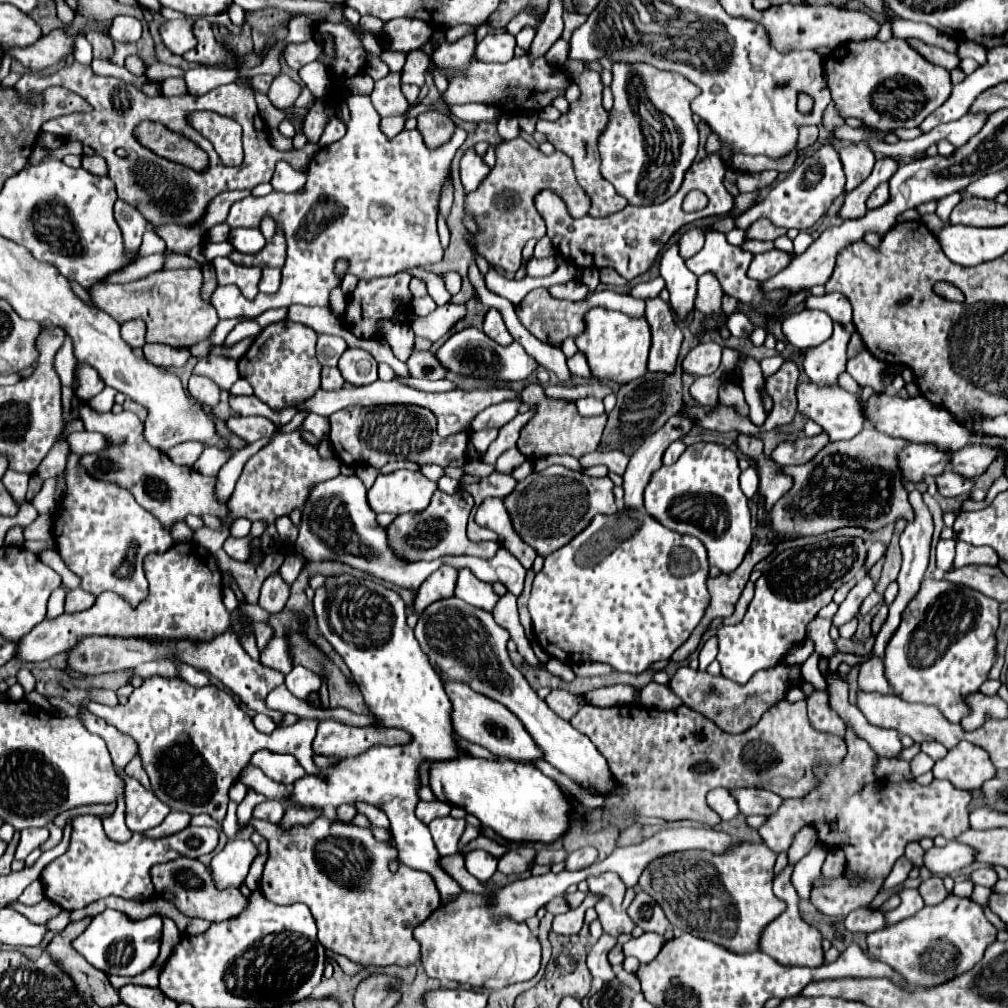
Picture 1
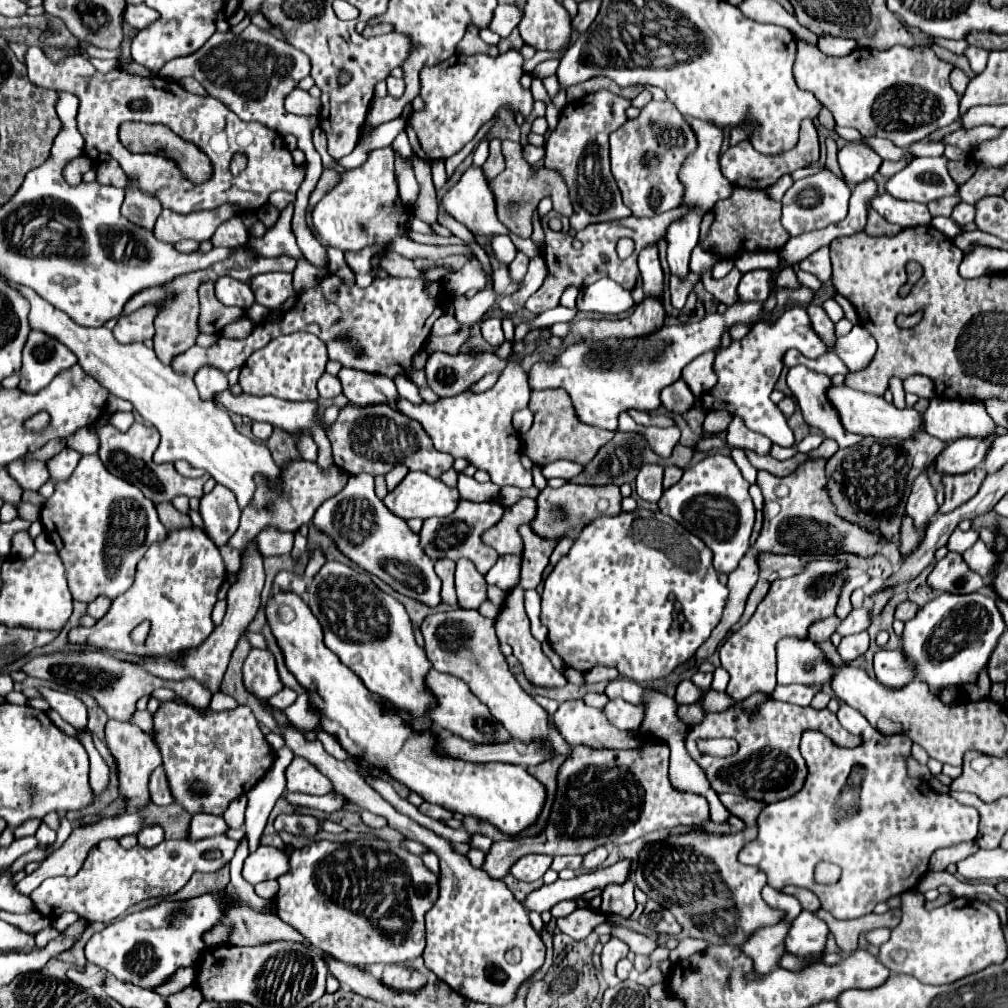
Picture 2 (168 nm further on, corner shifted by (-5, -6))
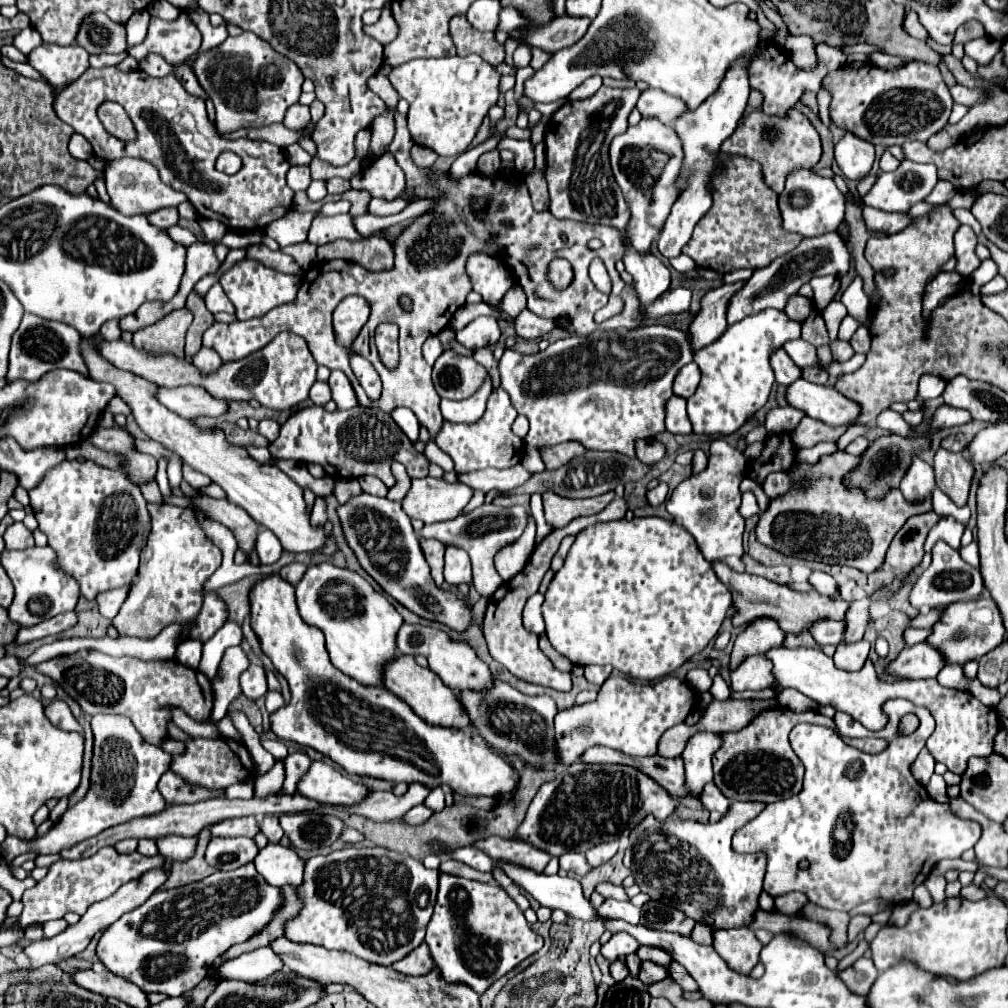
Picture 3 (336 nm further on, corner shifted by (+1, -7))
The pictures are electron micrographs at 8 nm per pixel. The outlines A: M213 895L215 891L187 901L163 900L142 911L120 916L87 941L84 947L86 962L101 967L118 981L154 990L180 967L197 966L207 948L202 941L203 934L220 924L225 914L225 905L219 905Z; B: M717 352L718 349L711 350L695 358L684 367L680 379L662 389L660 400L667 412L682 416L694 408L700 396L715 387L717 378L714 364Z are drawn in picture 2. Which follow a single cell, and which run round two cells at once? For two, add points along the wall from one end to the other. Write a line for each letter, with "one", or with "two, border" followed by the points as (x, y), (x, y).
A: one
B: two, border (680, 378), (688, 388), (697, 399)

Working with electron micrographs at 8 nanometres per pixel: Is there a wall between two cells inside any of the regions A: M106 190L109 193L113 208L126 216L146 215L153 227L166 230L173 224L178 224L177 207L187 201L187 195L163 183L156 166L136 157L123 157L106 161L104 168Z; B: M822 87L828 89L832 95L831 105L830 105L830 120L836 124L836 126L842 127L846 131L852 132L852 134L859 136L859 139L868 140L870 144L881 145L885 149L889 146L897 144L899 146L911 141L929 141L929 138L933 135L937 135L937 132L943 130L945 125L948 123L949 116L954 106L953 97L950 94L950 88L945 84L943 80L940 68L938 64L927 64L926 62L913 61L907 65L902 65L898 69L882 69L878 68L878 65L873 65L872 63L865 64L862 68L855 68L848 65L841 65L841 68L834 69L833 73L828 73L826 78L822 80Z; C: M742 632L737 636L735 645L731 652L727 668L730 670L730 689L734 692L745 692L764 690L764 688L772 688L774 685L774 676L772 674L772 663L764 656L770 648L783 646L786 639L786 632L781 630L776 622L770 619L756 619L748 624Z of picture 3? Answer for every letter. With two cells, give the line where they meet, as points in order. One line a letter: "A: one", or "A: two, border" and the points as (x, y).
A: two, border (176, 207), (160, 207), (146, 215)
B: one
C: two, border (763, 654), (760, 653), (747, 657), (730, 671)

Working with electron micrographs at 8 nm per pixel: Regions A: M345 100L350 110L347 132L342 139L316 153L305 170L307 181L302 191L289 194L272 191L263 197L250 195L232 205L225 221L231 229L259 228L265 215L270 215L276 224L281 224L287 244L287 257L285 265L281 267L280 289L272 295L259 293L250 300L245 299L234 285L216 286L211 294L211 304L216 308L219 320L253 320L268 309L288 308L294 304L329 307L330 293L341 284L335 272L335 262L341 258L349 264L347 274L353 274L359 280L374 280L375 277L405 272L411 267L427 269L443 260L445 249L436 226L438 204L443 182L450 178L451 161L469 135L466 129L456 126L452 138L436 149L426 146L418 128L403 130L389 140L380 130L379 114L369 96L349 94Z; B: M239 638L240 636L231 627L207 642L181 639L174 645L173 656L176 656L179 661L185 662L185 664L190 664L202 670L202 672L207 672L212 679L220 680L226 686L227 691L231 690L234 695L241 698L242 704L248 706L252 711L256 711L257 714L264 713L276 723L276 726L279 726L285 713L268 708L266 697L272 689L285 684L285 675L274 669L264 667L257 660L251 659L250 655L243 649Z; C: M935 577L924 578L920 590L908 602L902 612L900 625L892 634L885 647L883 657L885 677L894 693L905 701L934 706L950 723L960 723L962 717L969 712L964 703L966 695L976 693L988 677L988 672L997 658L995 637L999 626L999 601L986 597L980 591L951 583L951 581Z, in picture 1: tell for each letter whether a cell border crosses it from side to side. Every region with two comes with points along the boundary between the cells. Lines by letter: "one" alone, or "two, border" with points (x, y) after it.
A: one
B: one
C: one

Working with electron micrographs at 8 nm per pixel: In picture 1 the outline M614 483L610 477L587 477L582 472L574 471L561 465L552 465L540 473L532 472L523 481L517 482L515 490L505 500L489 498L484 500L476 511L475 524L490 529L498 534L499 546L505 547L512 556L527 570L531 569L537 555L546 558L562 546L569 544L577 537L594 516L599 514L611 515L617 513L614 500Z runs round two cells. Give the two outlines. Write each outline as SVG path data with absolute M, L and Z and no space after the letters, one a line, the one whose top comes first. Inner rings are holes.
M552 465L540 473L532 472L523 481L517 482L515 490L510 493L509 497L505 497L503 503L520 538L530 547L533 547L537 555L546 558L577 537L582 530L588 527L594 516L599 514L611 515L619 511L616 508L614 493L612 492L614 486L613 481L608 476L587 477L582 472L579 473L579 471L561 465Z
M489 498L484 500L476 511L475 524L490 529L498 534L499 546L505 547L512 556L527 570L531 569L537 552L526 544L518 532L515 531L510 514L504 506L503 500Z

